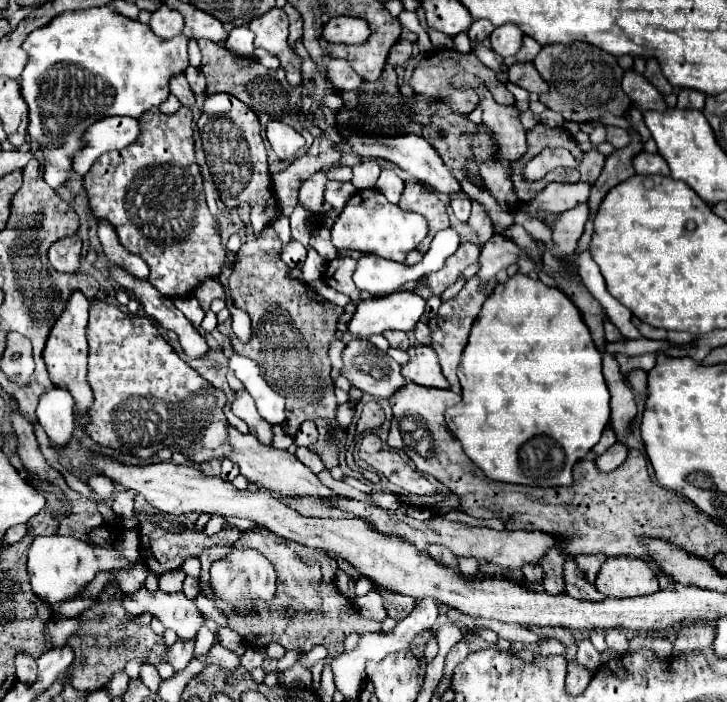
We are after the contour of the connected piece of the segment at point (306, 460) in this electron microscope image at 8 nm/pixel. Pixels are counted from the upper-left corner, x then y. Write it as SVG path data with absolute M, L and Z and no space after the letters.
M297 449L295 455L297 455L297 459L299 459L303 465L311 467L311 471L315 471L315 473L319 473L319 471L325 469L325 465L323 465L323 461L319 459L319 455L317 455L315 451L311 451L311 449Z

